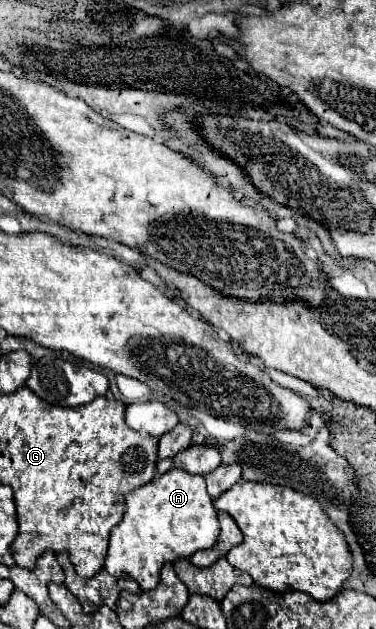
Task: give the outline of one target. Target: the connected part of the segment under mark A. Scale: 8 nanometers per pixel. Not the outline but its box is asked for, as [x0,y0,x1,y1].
[105,468,219,590]

